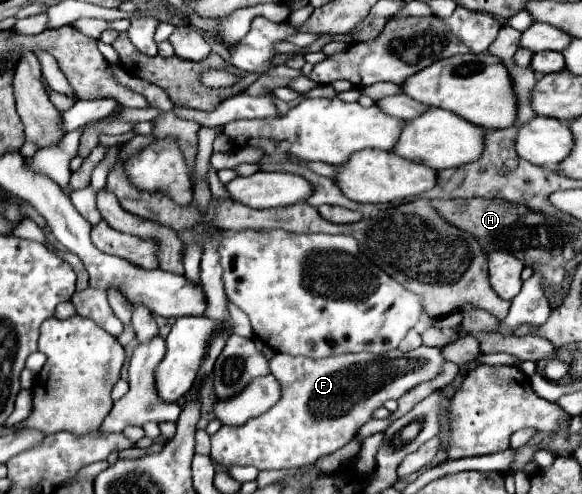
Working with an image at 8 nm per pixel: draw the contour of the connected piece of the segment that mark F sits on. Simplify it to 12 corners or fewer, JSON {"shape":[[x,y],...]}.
{"shape":[[274,354],[282,398],[214,434],[212,460],[300,468],[444,364]]}

